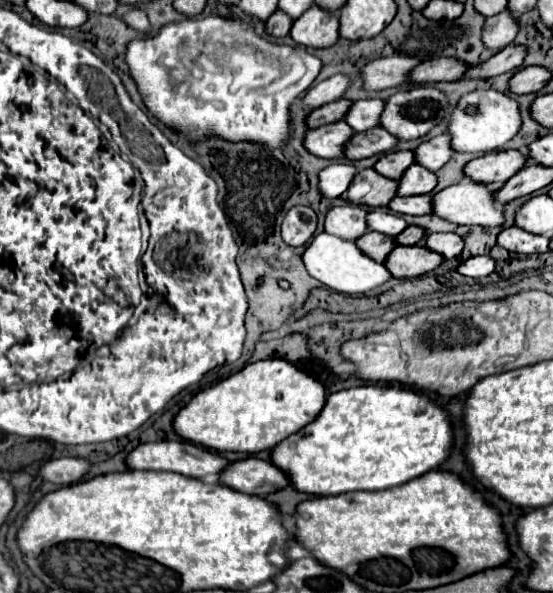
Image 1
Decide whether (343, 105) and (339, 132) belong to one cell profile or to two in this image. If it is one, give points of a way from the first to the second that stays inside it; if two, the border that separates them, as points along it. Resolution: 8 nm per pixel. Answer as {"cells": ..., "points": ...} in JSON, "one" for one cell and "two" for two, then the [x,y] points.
{"cells":"two","points":[[310,129],[320,128],[321,126],[334,124],[339,120],[344,121]]}

